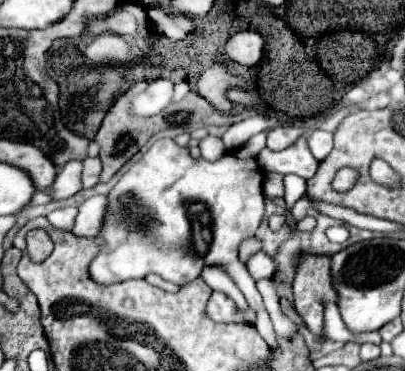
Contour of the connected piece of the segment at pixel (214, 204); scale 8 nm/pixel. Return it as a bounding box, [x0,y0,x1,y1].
[89,132,277,348]

